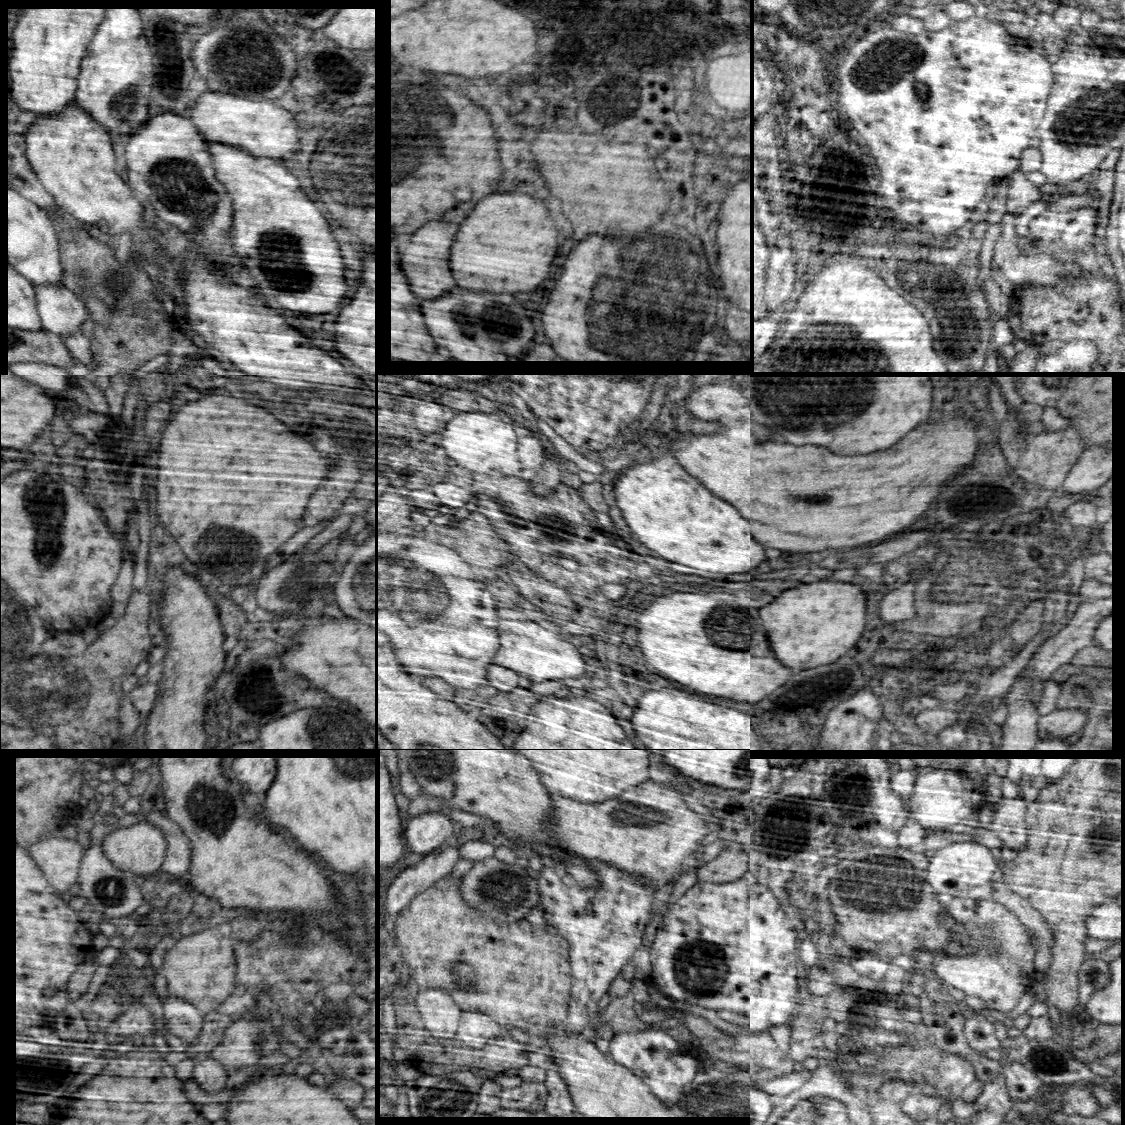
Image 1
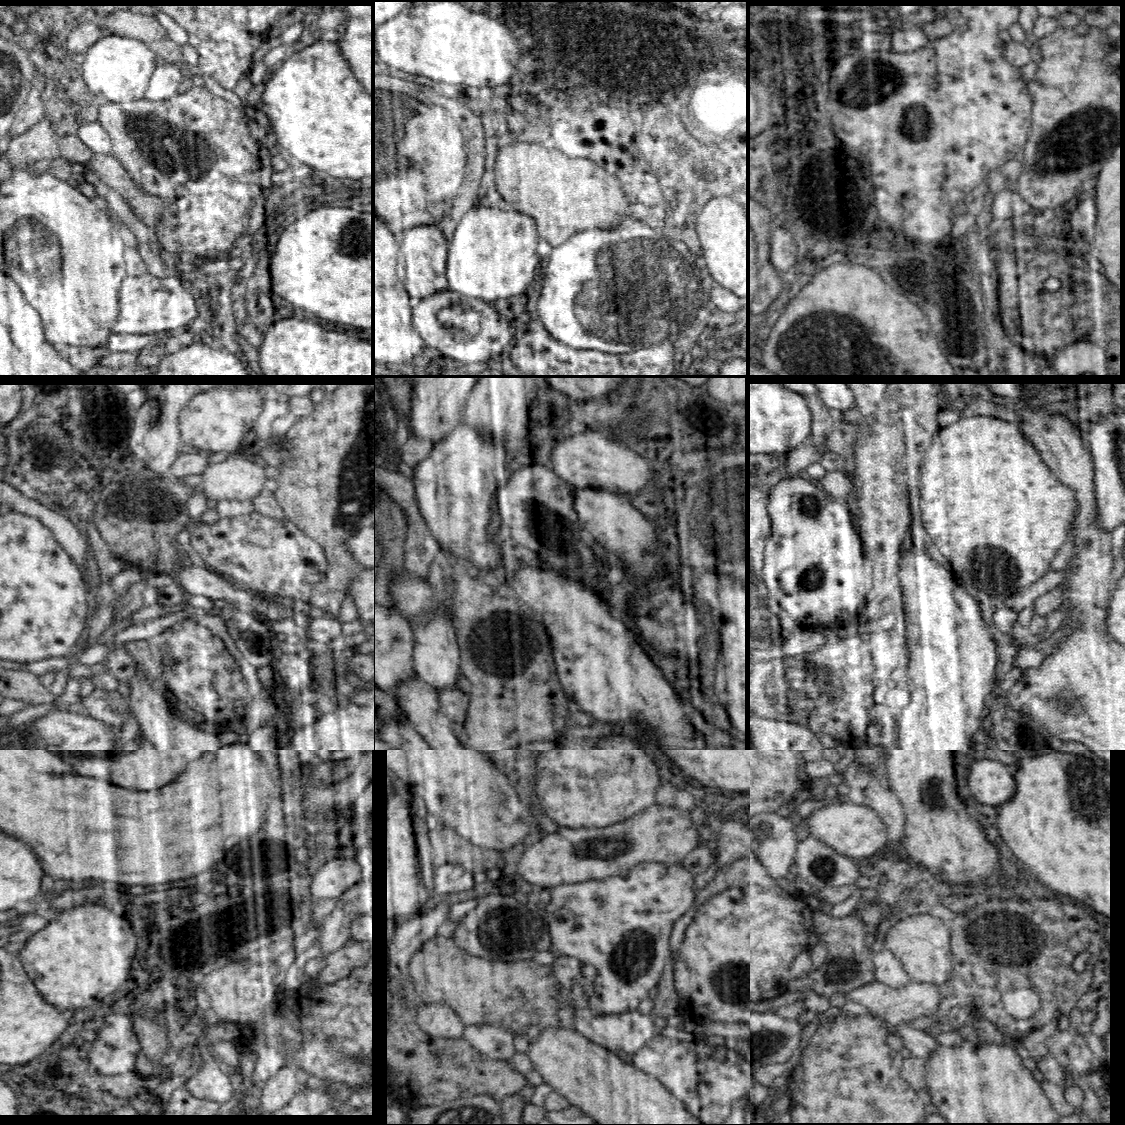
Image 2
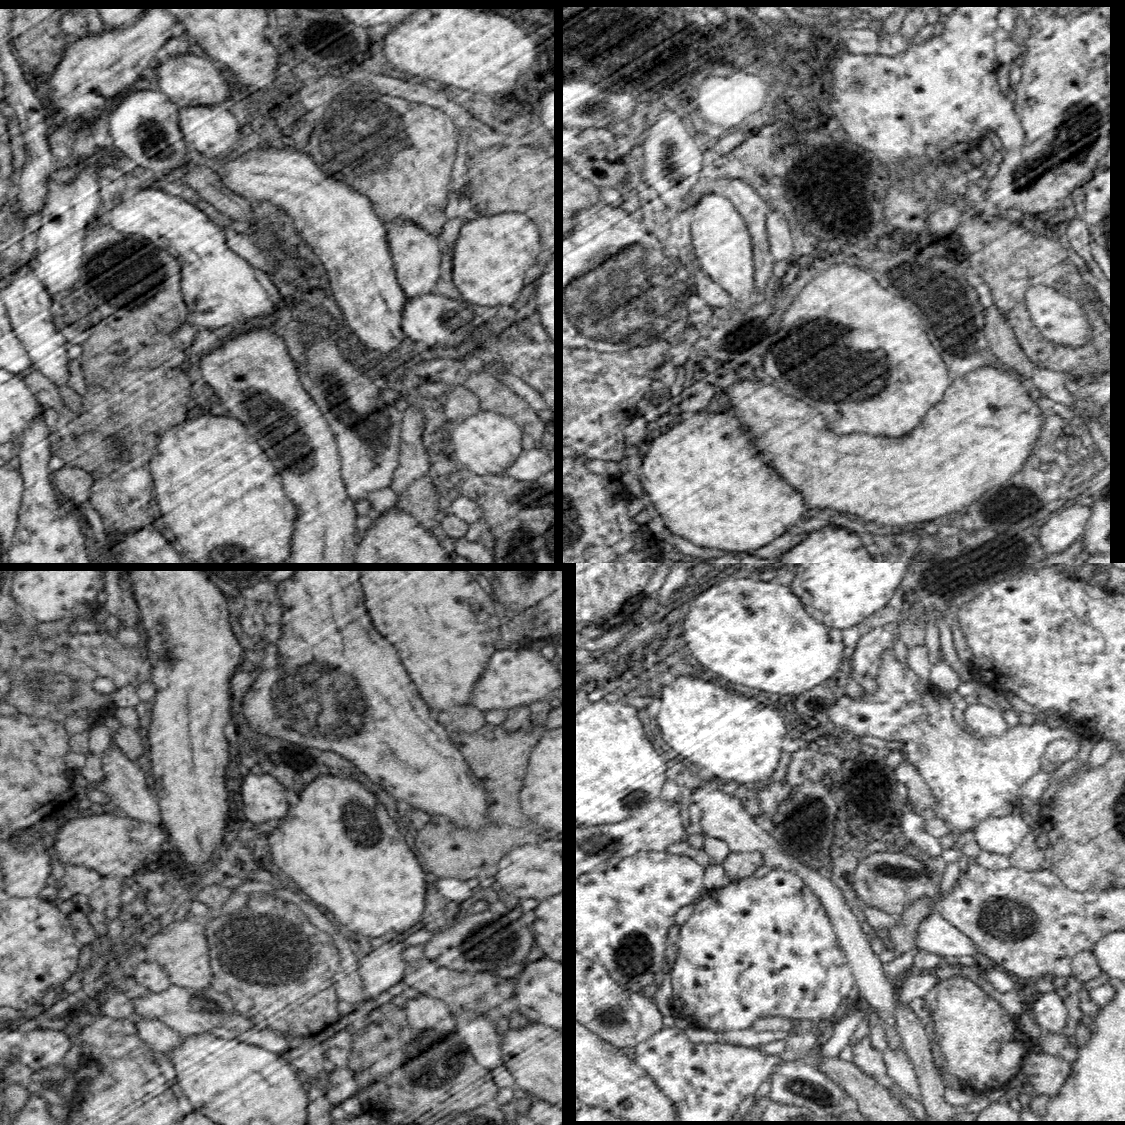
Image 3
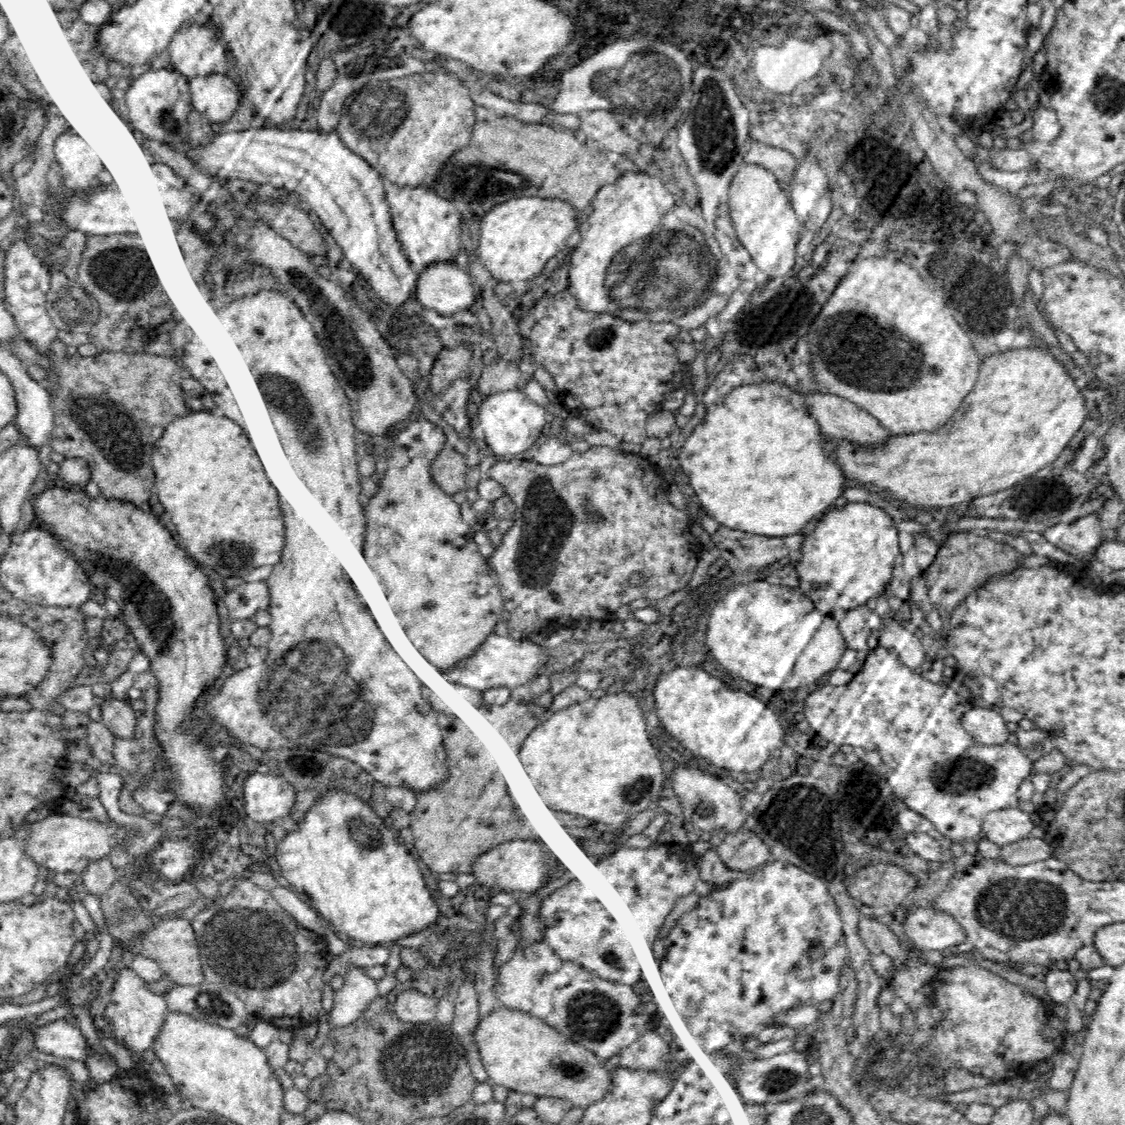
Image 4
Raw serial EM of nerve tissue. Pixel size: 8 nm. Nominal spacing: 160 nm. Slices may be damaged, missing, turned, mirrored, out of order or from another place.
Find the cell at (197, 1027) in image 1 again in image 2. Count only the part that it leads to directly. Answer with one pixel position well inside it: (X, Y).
(889, 971)

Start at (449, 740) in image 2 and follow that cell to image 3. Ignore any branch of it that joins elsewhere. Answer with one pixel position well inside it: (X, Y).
(28, 305)

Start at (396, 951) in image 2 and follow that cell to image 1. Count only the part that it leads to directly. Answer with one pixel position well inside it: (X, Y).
(401, 893)

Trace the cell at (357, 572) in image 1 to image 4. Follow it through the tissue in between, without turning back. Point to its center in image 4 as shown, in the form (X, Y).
(422, 557)

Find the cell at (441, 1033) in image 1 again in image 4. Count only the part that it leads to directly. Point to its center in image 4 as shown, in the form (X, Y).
(412, 1007)

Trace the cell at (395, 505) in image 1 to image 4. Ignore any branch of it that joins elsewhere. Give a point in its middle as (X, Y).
(450, 470)

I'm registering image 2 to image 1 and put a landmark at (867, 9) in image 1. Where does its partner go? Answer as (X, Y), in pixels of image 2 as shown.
(850, 32)

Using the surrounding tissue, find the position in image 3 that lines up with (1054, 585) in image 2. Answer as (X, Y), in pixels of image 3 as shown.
(303, 584)

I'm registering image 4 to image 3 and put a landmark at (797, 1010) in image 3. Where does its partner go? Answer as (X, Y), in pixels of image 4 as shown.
(793, 1008)

